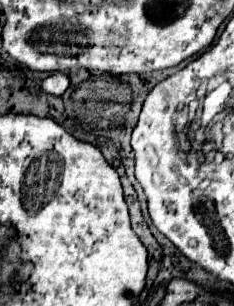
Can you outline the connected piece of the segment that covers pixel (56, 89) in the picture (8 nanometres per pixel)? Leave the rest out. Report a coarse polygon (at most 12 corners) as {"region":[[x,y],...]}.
{"region":[[52,74],[42,80],[42,90],[62,96],[70,86],[68,74]]}

